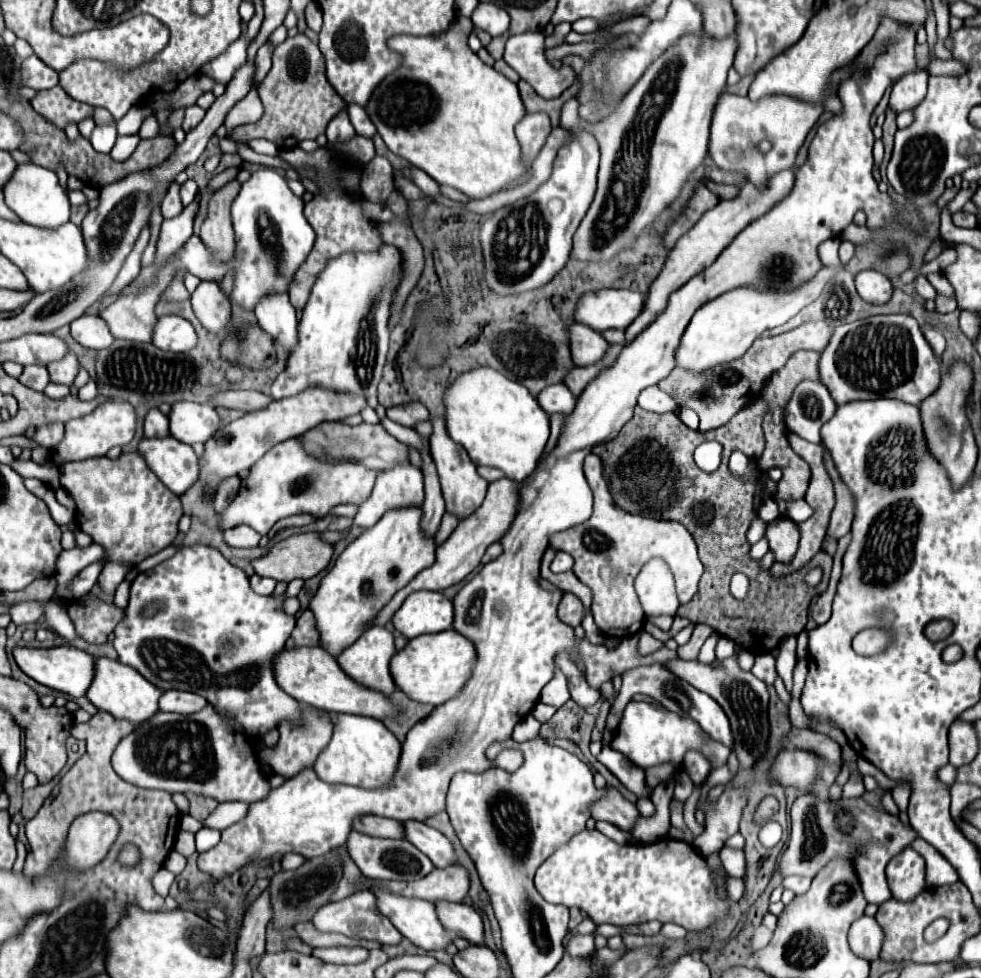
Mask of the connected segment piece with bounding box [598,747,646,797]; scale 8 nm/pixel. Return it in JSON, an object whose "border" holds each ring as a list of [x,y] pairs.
{"border":[[[602,749],[602,753],[598,755],[598,761],[604,763],[618,779],[620,783],[632,791],[636,797],[646,797],[646,781],[644,781],[644,771],[638,769],[628,757],[624,757],[622,753],[614,751],[614,749]]]}

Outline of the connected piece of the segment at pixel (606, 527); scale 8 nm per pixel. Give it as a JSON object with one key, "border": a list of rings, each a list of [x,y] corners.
{"border":[[[588,455],[584,461],[584,475],[594,493],[594,513],[582,525],[566,529],[550,537],[550,545],[574,557],[576,577],[592,589],[592,615],[598,629],[608,637],[630,637],[644,625],[644,611],[634,591],[638,571],[652,559],[662,557],[674,579],[680,605],[688,603],[698,593],[698,583],[704,567],[698,559],[698,549],[688,529],[676,521],[654,521],[640,515],[630,515],[620,509],[602,475],[602,461],[598,455]]]}

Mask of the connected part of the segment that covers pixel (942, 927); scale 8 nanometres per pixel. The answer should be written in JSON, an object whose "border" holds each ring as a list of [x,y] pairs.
{"border":[[[936,919],[928,929],[926,929],[926,939],[928,941],[934,941],[934,939],[938,939],[940,935],[944,935],[946,933],[946,929],[948,929],[948,925],[950,925],[950,921],[948,919]]]}

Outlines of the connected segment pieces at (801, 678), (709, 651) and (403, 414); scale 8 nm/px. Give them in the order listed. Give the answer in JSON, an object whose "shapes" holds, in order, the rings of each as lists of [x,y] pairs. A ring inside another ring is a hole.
{"shapes":[[[[796,663],[796,669],[794,669],[794,687],[792,687],[792,693],[790,693],[794,699],[800,699],[806,677],[808,677],[808,665],[806,663]]],[[[714,635],[714,637],[710,637],[710,639],[702,645],[700,655],[698,655],[698,661],[700,661],[700,663],[714,663],[714,659],[716,659],[716,655],[714,655],[716,641],[718,641],[718,637]]],[[[412,401],[412,403],[402,403],[402,405],[394,405],[386,409],[386,415],[406,427],[416,425],[418,421],[426,421],[428,419],[428,409],[420,403],[420,401]]]]}

